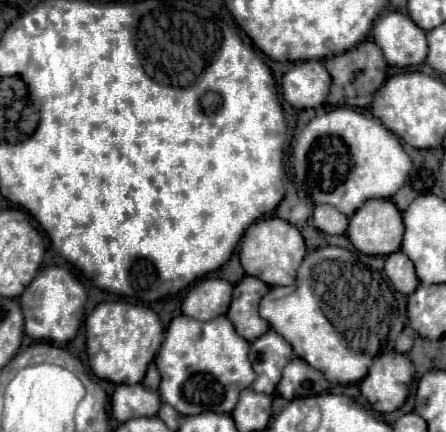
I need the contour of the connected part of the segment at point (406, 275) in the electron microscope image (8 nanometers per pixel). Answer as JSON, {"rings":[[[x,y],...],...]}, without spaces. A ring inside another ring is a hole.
{"rings":[[[393,252],[387,256],[385,274],[395,286],[395,290],[401,294],[411,294],[419,286],[413,262],[403,252]]]}

